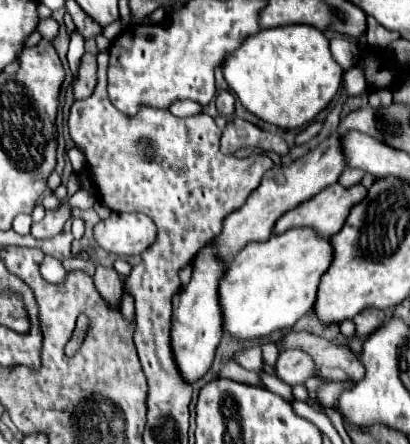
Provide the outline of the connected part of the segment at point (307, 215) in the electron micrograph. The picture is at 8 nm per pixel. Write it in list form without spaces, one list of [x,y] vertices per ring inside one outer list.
[[[339,183],[329,185],[309,201],[287,211],[287,215],[277,221],[273,233],[285,233],[291,227],[313,227],[321,235],[331,237],[345,225],[351,207],[365,195],[367,189],[361,183],[353,187],[343,187]]]

